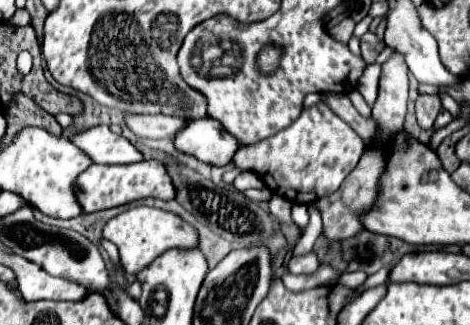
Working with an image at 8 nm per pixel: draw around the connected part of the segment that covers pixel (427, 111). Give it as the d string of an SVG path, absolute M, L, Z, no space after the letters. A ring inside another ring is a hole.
M429 94L419 95L416 98L416 118L418 118L420 128L430 130L440 110L442 110L440 96Z

